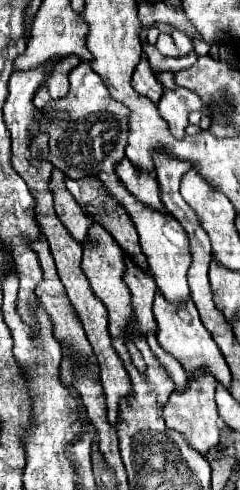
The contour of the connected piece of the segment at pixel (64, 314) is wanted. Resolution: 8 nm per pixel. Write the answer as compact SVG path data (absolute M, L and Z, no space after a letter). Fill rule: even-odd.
M40 235L40 241L32 245L32 249L38 253L42 271L44 271L44 281L38 285L38 299L46 313L50 315L50 321L54 325L54 337L66 345L70 345L76 353L82 353L82 357L92 357L92 347L86 339L86 333L82 329L82 323L78 321L70 299L66 297L64 285L60 283L60 277L56 273L56 265L50 253L50 247L46 245L46 239Z

